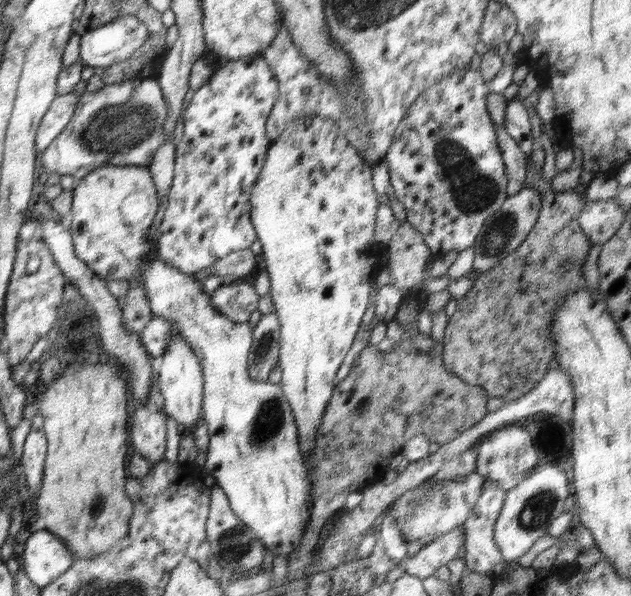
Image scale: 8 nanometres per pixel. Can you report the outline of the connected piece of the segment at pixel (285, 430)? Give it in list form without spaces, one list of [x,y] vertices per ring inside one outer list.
[[[146,166],[98,167],[75,182],[73,190],[70,229],[77,257],[106,282],[110,279],[126,279],[130,282],[134,277],[140,277],[150,312],[178,327],[184,341],[188,342],[200,360],[203,373],[201,422],[208,426],[210,435],[206,462],[202,469],[214,476],[229,501],[230,509],[245,526],[256,533],[256,538],[262,542],[266,551],[272,552],[274,556],[292,554],[300,545],[311,518],[306,505],[309,484],[307,468],[300,454],[300,441],[292,410],[282,393],[281,384],[273,384],[269,380],[251,380],[247,359],[252,349],[252,325],[249,321],[233,322],[218,312],[209,302],[209,295],[202,292],[202,284],[193,274],[180,272],[178,268],[162,262],[158,252],[150,250],[152,237],[148,230],[156,216],[159,196]]]

